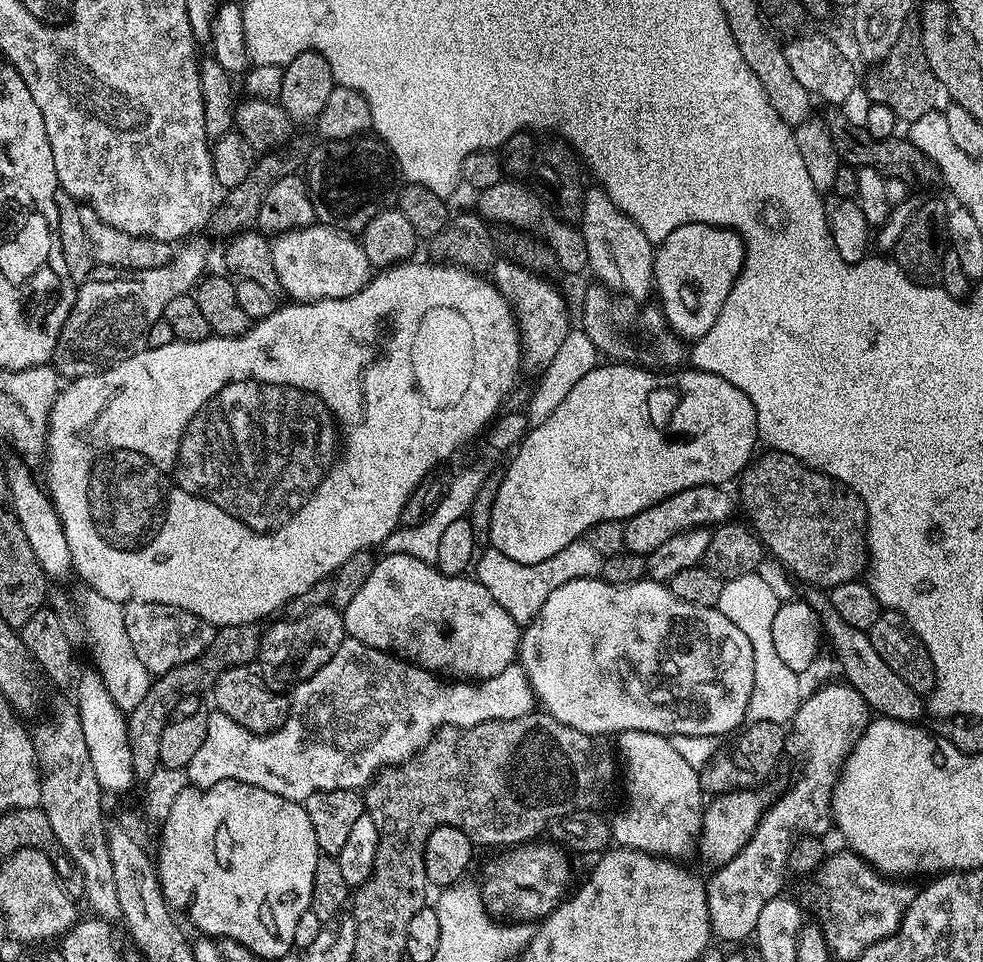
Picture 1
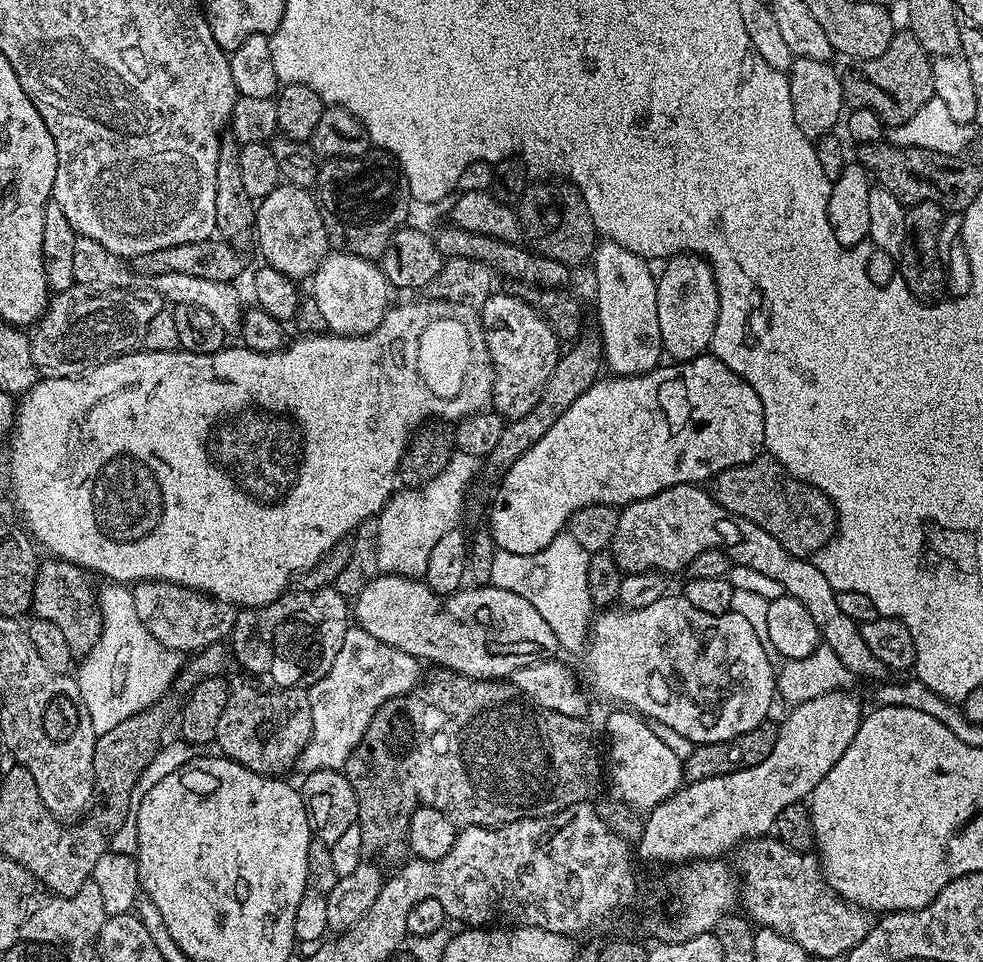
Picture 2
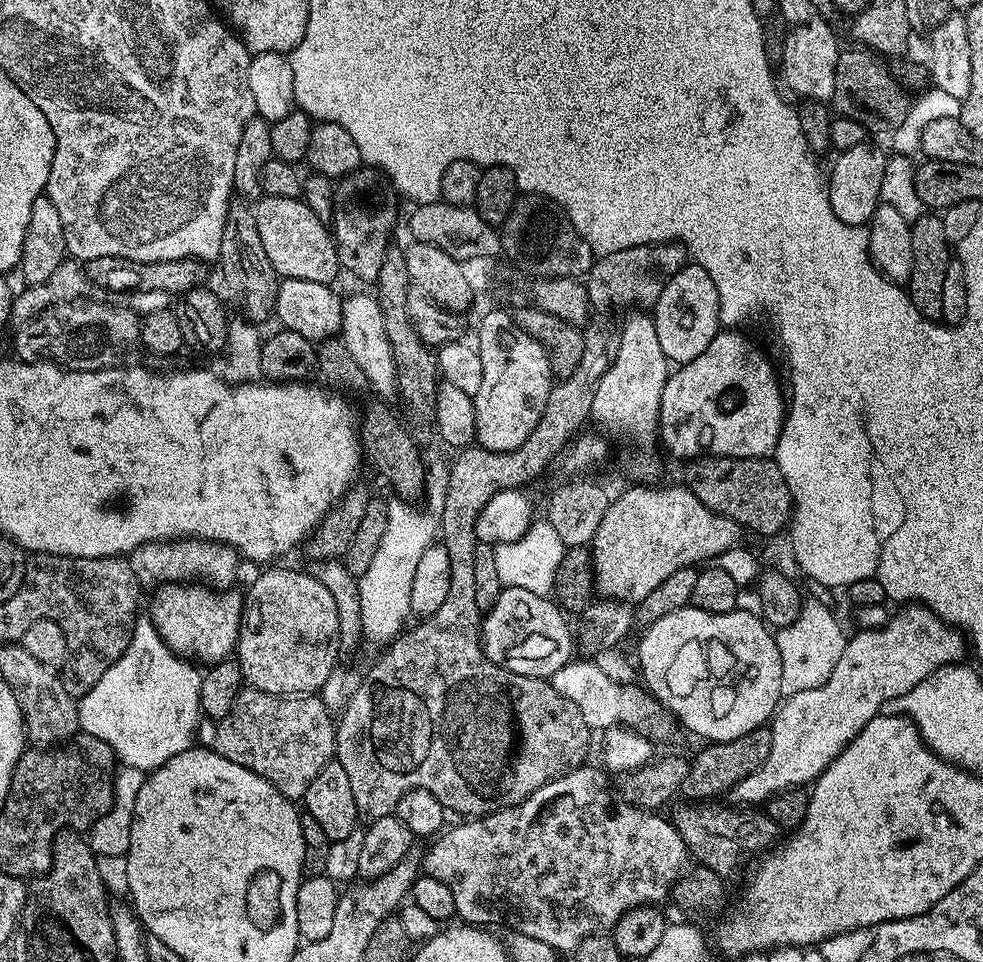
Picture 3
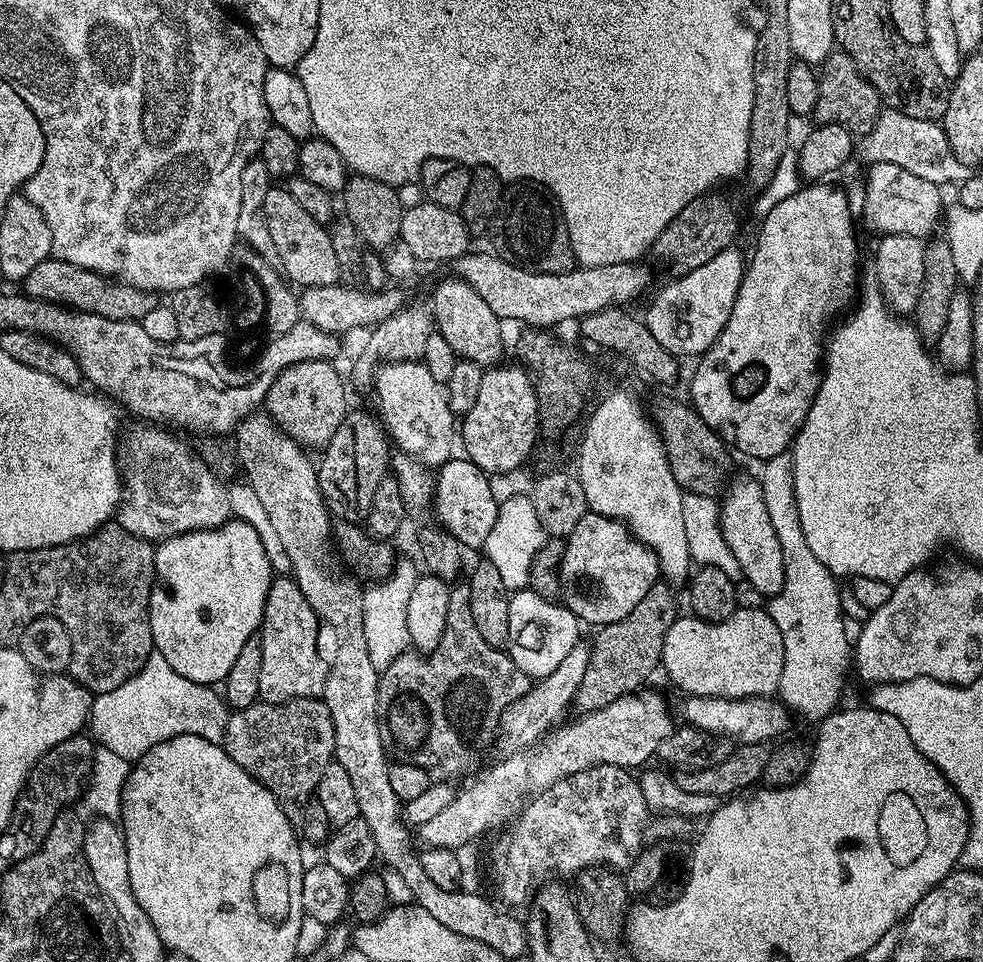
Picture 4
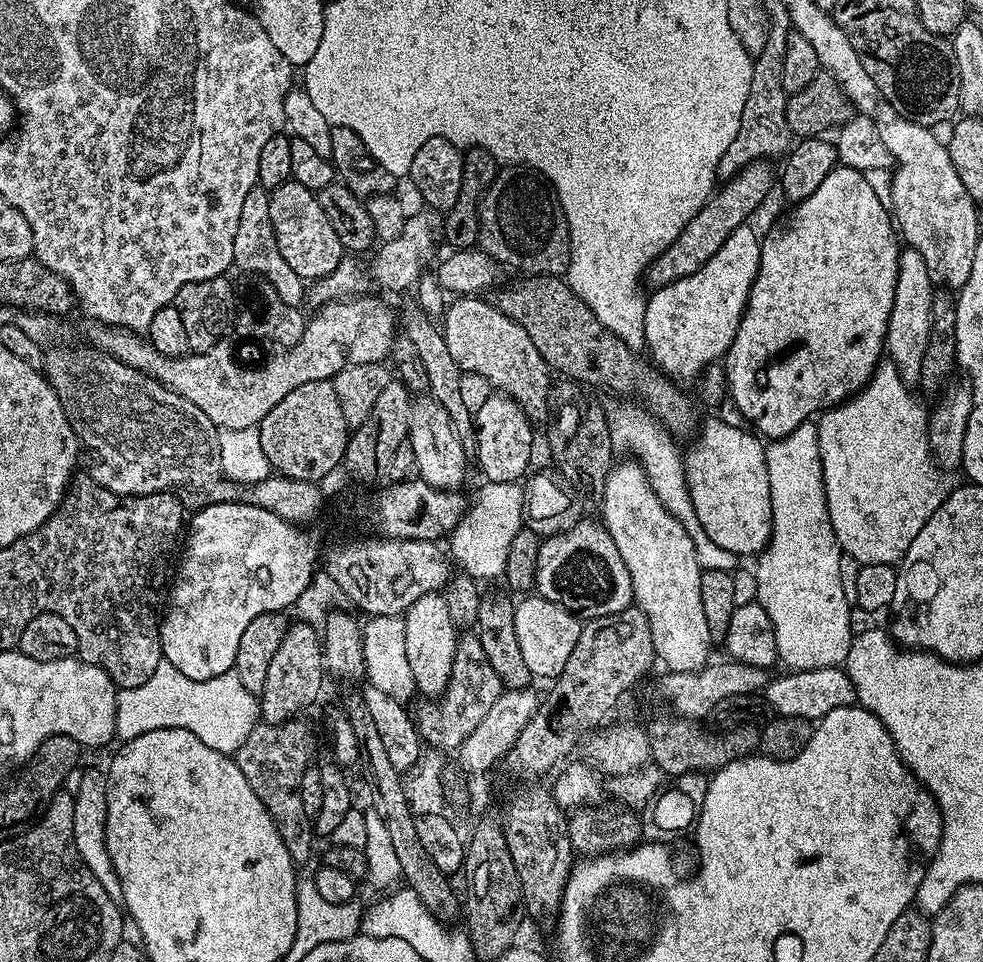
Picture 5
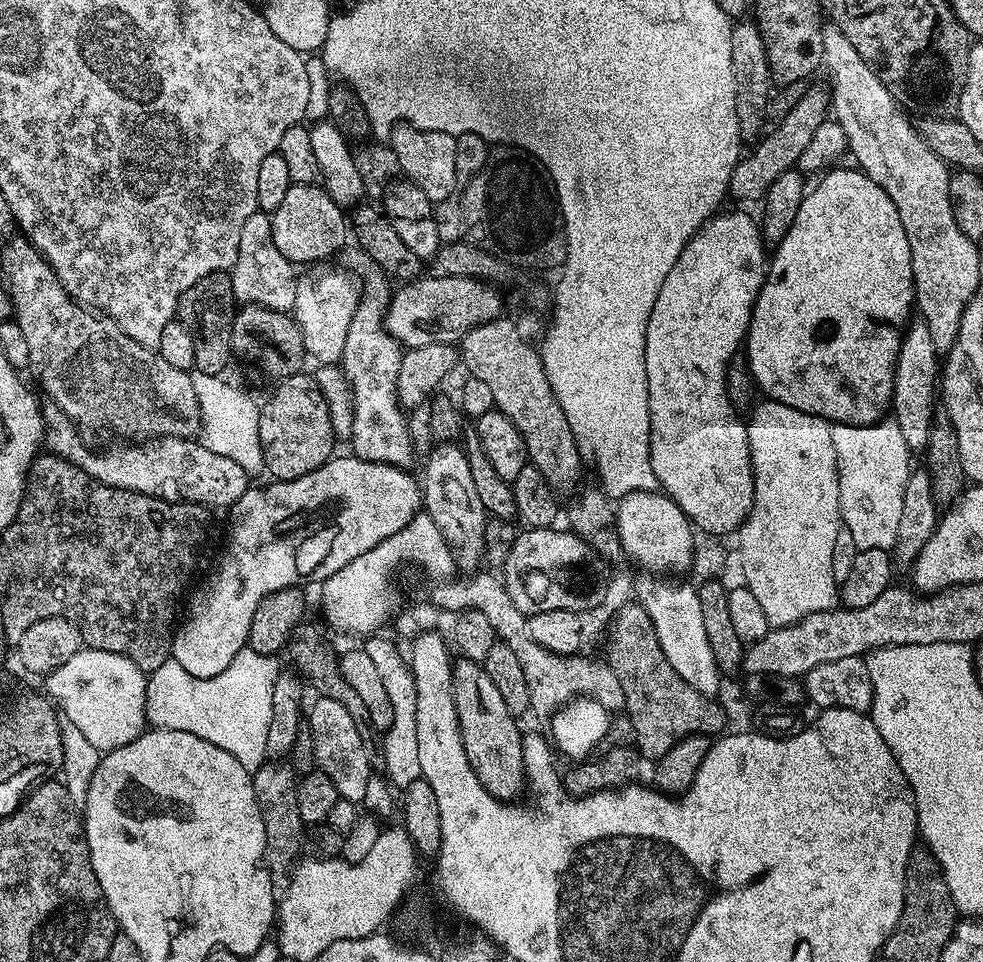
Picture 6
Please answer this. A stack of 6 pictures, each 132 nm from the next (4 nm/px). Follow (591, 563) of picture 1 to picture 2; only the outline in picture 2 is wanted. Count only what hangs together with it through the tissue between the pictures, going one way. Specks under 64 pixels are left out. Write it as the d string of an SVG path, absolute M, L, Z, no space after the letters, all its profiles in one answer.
M567 532L555 536L549 546L535 554L518 555L498 550L491 566L491 585L510 590L530 602L554 630L563 651L576 652L585 647L594 619L594 605L586 586L590 554Z

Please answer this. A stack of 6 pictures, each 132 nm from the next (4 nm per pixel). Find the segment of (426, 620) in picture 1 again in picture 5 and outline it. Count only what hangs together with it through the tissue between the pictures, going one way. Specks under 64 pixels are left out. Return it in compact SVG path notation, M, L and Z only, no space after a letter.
M538 594L529 595L517 603L514 630L518 634L518 647L533 677L555 678L562 674L566 662L570 662L570 654L574 654L574 646L578 646L581 627L576 613L567 612L560 604L544 600Z

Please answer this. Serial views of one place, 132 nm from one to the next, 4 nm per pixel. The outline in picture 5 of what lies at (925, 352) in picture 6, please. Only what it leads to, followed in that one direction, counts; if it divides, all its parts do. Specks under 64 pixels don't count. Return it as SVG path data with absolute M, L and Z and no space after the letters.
M905 247L898 258L898 280L894 282L894 304L890 306L884 347L887 359L909 386L920 383L922 357L926 351L926 341L930 338L930 310L933 295L934 285L926 270L926 262L918 254L918 250Z

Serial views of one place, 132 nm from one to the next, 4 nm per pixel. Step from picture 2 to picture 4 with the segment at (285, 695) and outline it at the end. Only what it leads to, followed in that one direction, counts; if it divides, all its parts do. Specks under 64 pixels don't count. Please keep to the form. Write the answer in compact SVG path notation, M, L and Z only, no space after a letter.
M302 698L281 704L257 702L235 709L228 717L222 747L242 770L246 770L282 806L282 814L292 825L302 822L302 810L313 799L322 770L333 763L336 754L334 722L323 699Z

